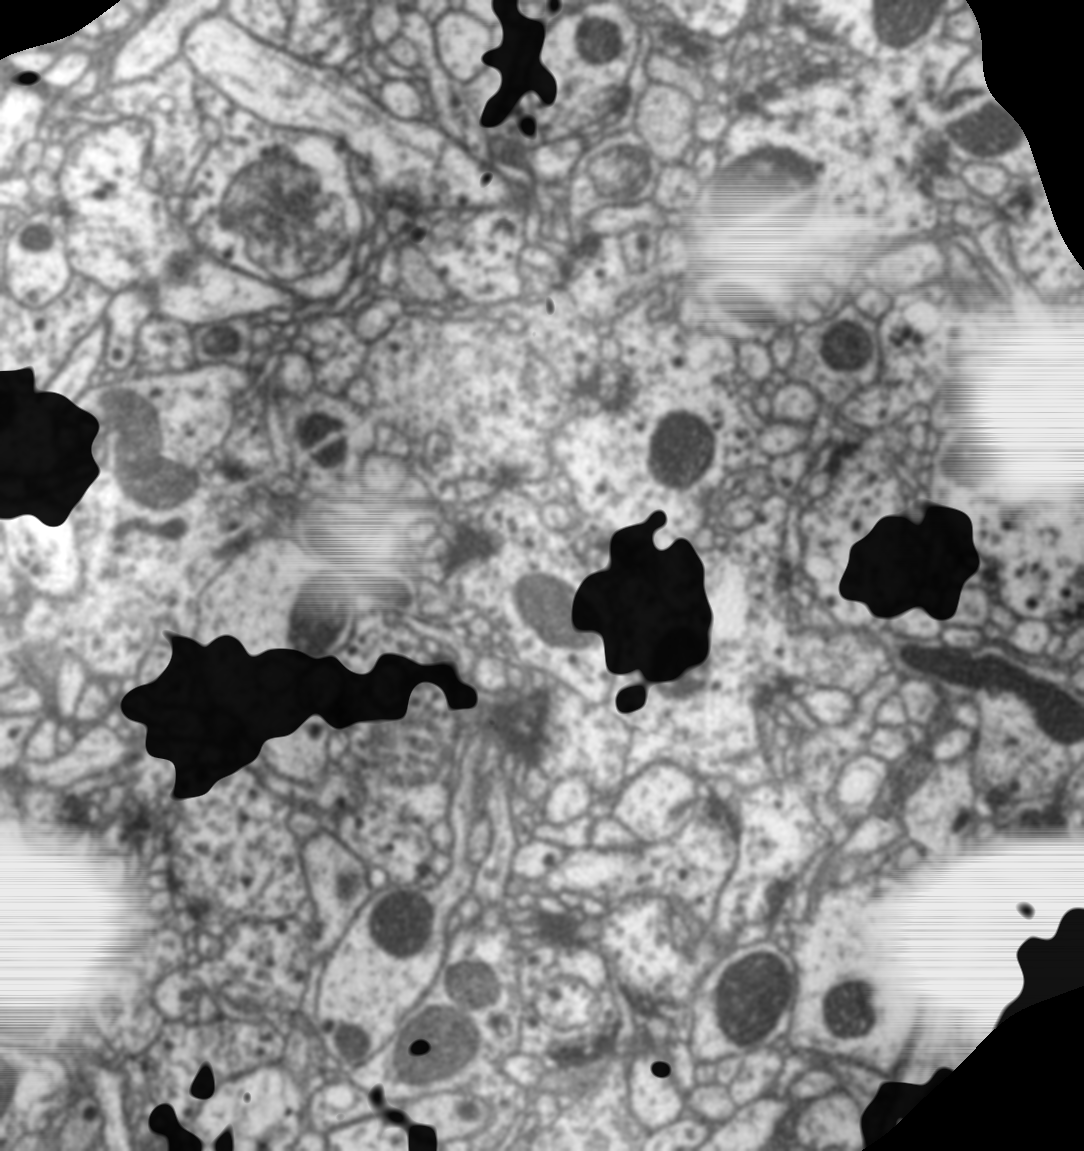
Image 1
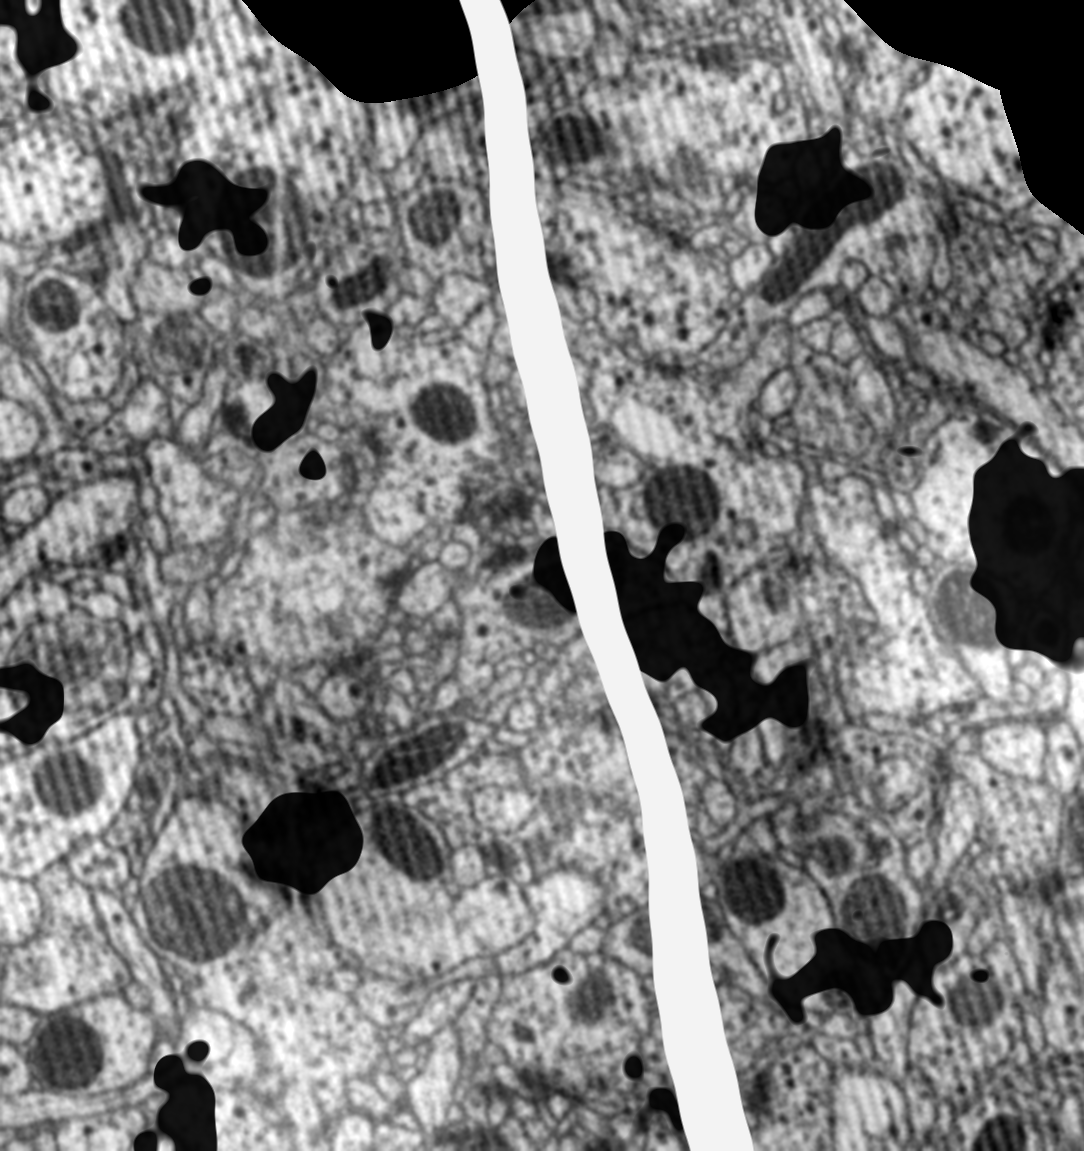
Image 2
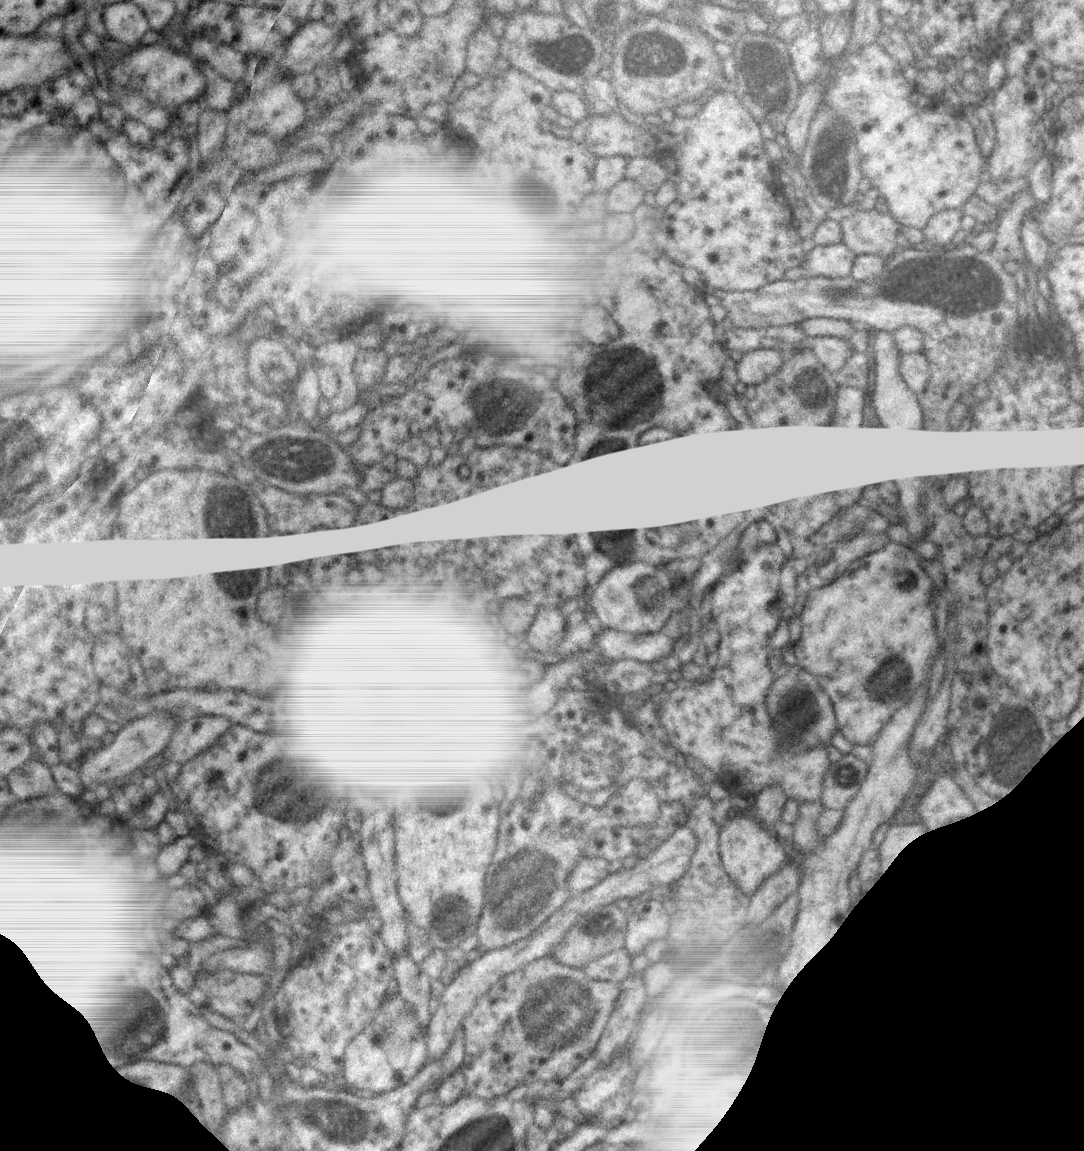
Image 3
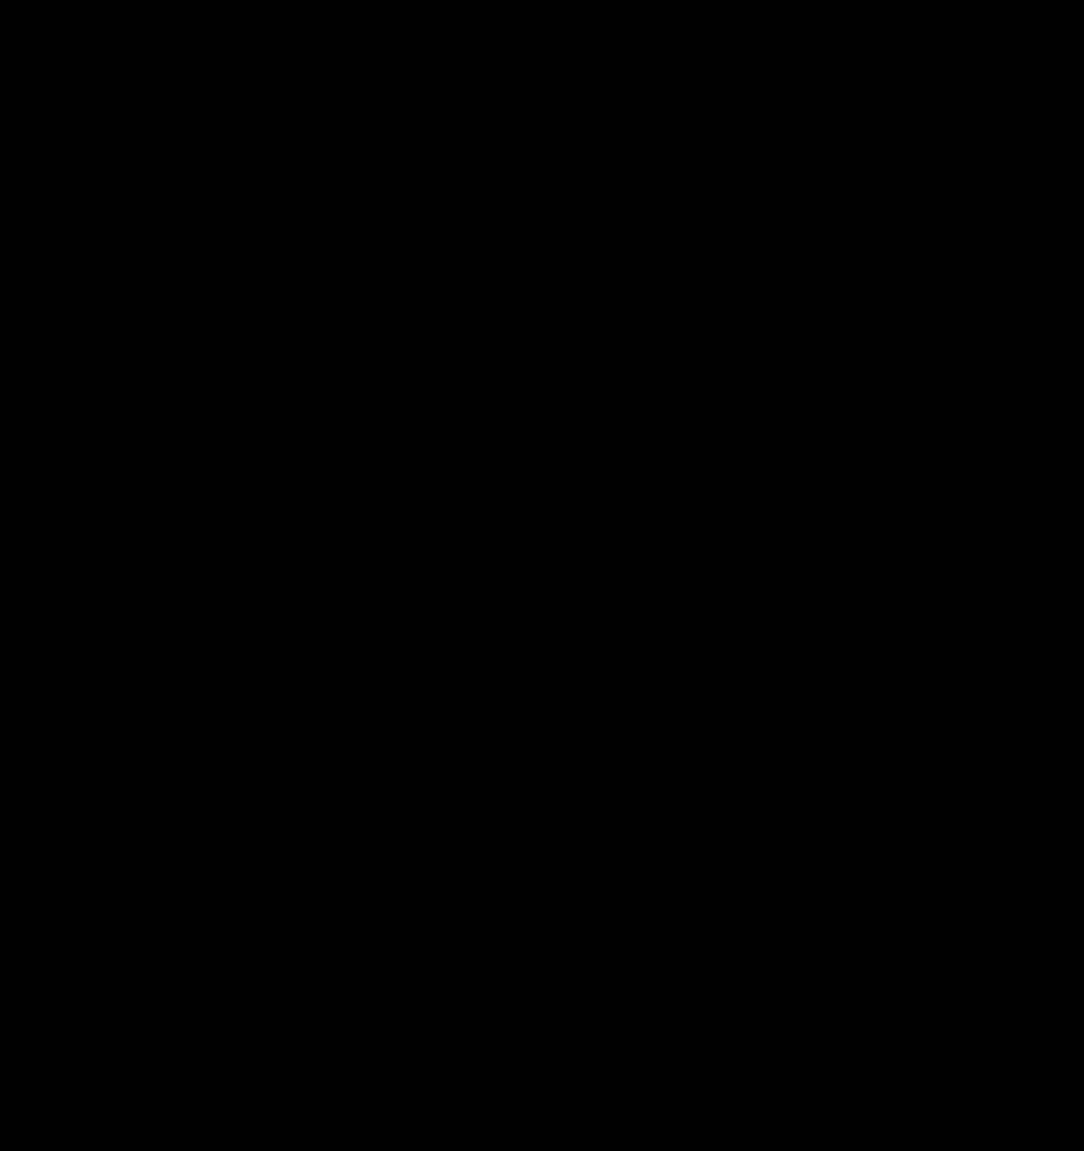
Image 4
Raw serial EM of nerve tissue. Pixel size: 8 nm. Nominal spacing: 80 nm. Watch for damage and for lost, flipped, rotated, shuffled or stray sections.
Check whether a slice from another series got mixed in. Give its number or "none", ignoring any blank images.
none

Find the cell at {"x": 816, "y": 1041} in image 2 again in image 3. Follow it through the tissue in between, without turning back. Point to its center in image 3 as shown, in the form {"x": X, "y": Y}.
{"x": 414, "y": 987}

